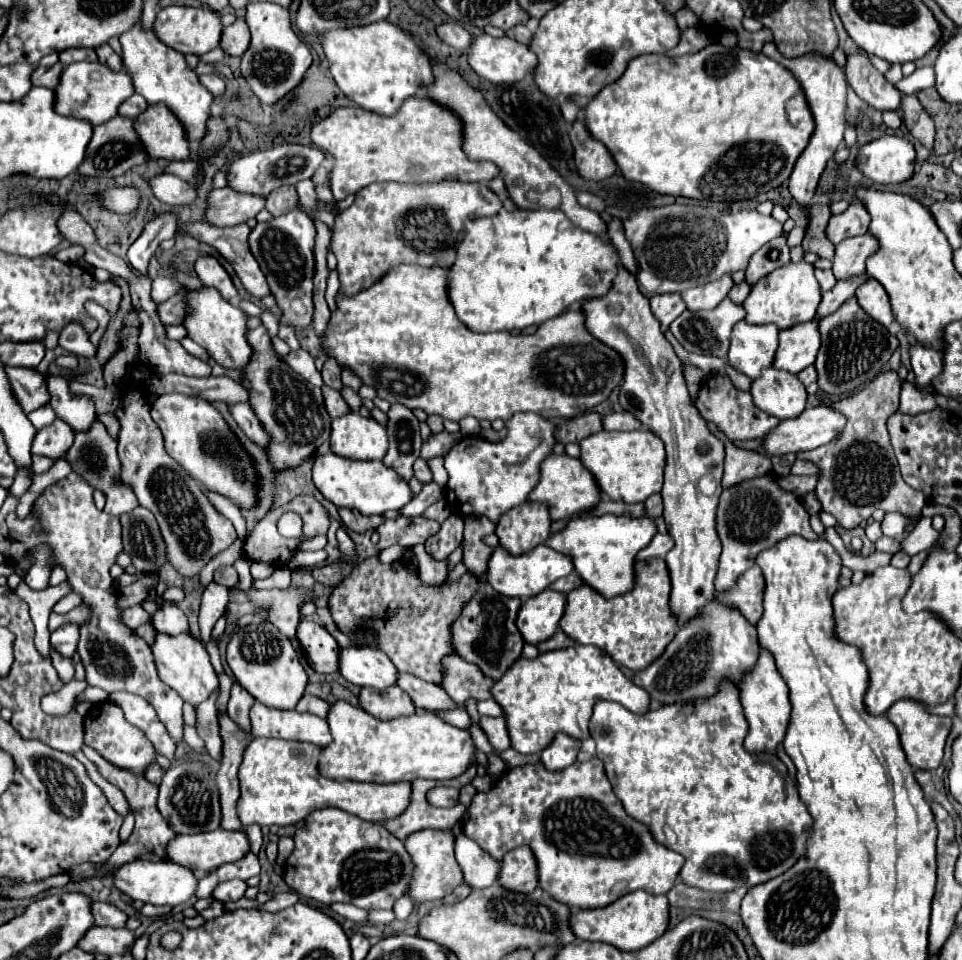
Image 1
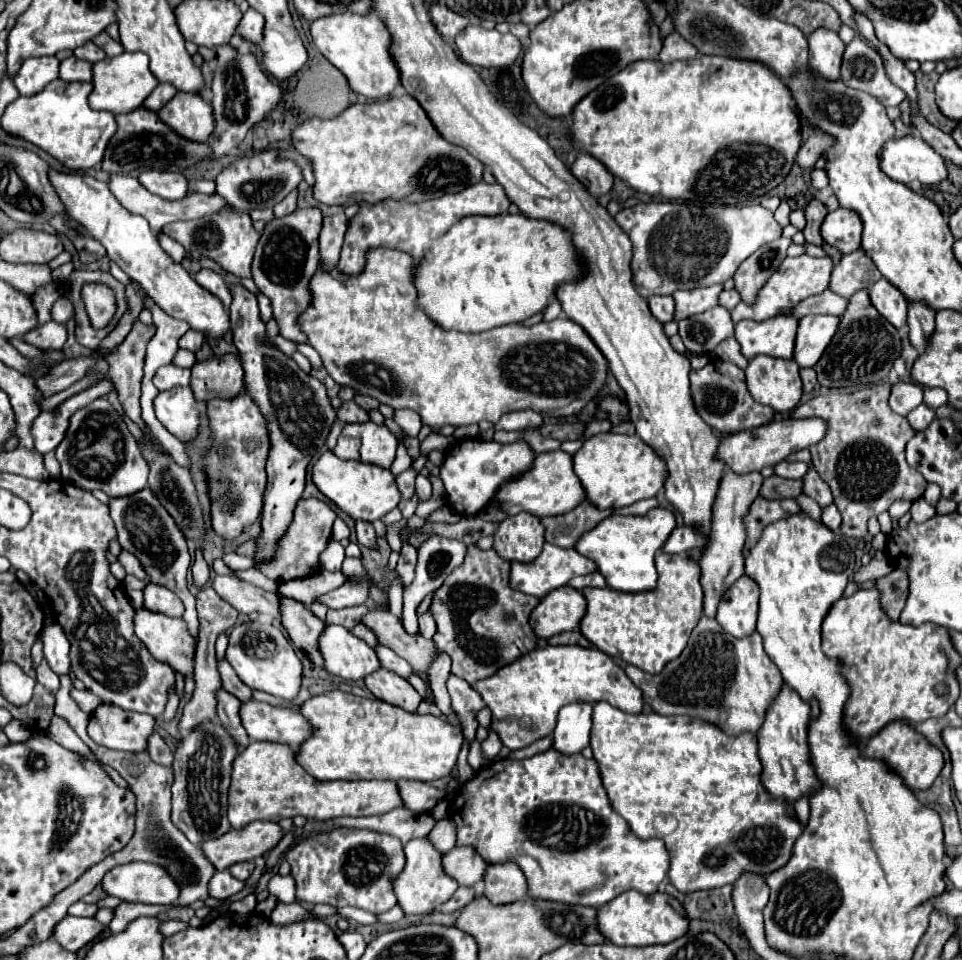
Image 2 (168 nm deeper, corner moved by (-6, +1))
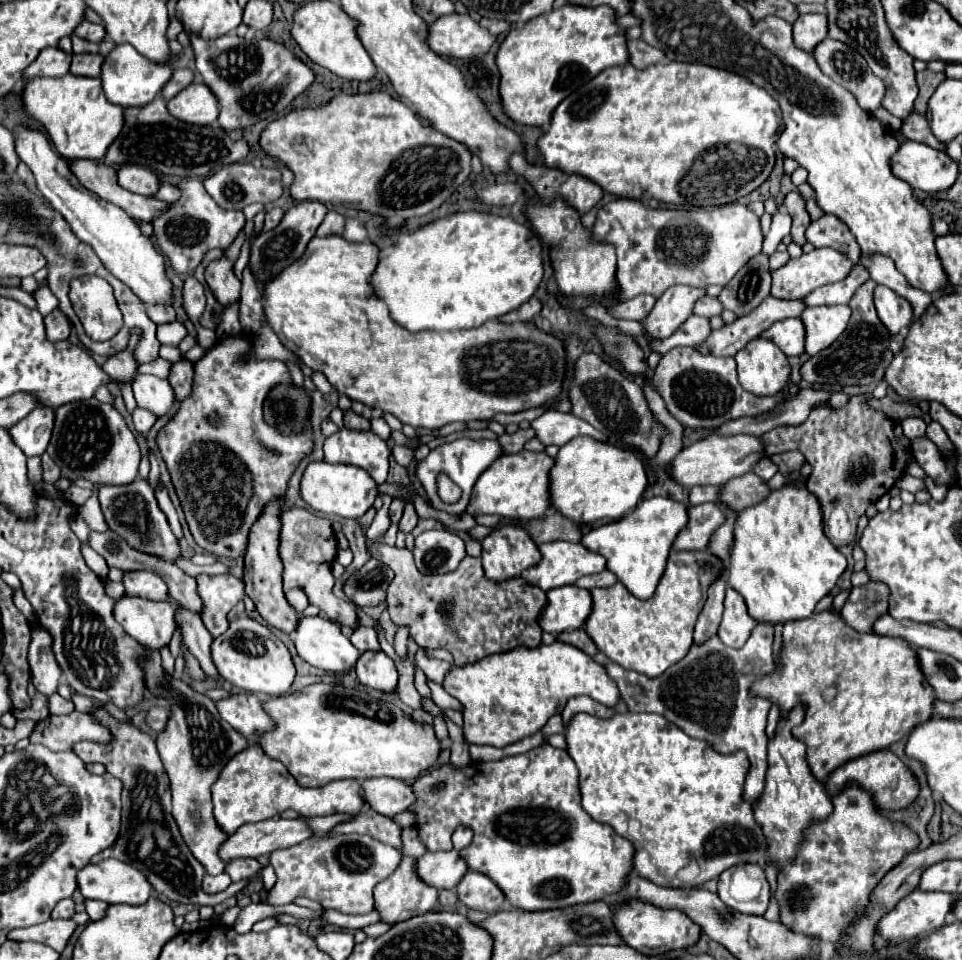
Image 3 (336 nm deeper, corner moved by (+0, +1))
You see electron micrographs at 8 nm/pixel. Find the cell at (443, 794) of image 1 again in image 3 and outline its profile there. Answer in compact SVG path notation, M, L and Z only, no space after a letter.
M369 779L361 783L371 809L395 817L415 803L413 787L401 779Z

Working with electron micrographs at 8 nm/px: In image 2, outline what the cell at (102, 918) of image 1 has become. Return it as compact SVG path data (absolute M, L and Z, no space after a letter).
M77 901L69 907L67 911L69 915L75 915L75 917L93 917L97 913L97 905L89 905L89 903L83 903L83 901Z

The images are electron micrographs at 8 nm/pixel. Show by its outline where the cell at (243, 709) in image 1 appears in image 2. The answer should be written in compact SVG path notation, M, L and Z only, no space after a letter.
M217 659L219 663L219 675L221 675L221 687L235 695L239 701L251 699L251 689L235 675L233 667L227 663L227 659Z

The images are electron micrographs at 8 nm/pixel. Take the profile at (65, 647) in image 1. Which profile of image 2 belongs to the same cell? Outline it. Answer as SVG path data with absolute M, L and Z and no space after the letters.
M55 621L45 623L39 637L43 643L43 657L45 657L47 665L57 675L67 675L69 673L69 647L71 647L71 643L67 641L63 627L59 627Z

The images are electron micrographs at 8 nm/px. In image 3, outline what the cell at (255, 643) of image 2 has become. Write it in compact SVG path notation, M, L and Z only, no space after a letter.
M247 615L235 619L229 623L229 629L217 637L211 645L213 663L219 669L219 675L233 683L235 687L251 693L265 693L265 695L285 695L293 683L295 677L295 665L291 661L289 649L283 645L283 641L275 635L275 631L259 631L255 633L253 627L265 627Z

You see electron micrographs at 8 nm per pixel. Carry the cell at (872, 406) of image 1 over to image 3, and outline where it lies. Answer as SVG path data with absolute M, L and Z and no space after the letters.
M853 395L849 397L847 407L835 409L835 407L823 407L817 403L813 411L809 413L807 421L797 427L775 427L769 433L765 433L765 439L769 439L769 455L781 453L781 451L801 451L807 463L811 465L811 477L807 481L807 489L817 495L823 507L823 523L825 523L825 535L831 539L835 547L843 547L857 539L857 523L865 515L867 507L877 503L885 493L891 491L891 487L905 475L907 465L913 461L911 455L911 443L905 435L897 437L893 419L867 403L871 395Z

